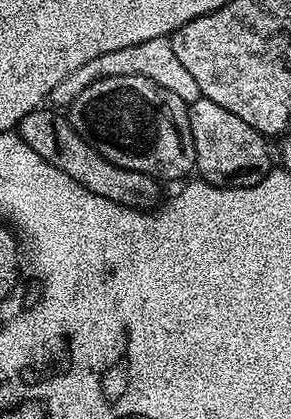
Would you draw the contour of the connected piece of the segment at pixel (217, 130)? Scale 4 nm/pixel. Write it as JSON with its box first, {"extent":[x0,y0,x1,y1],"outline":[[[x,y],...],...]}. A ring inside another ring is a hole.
{"extent":[187,95,273,189],"outline":[[[202,95],[188,104],[187,114],[189,131],[193,131],[195,169],[209,186],[220,185],[223,189],[253,187],[271,173],[273,162],[267,150],[268,138],[249,127],[245,119],[233,115],[233,111],[225,111],[225,107]]]}

